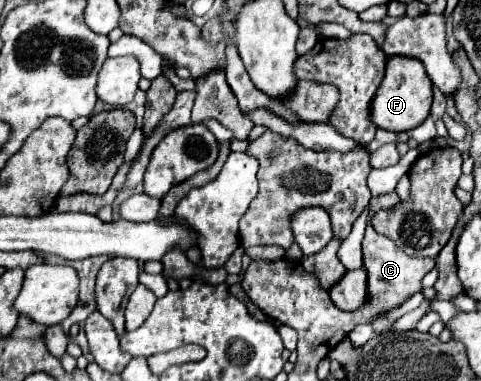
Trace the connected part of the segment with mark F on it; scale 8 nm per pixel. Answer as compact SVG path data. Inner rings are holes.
M391 56L387 60L385 78L371 104L371 120L377 128L391 132L405 132L419 126L427 116L433 102L433 84L427 78L423 62L409 56Z

